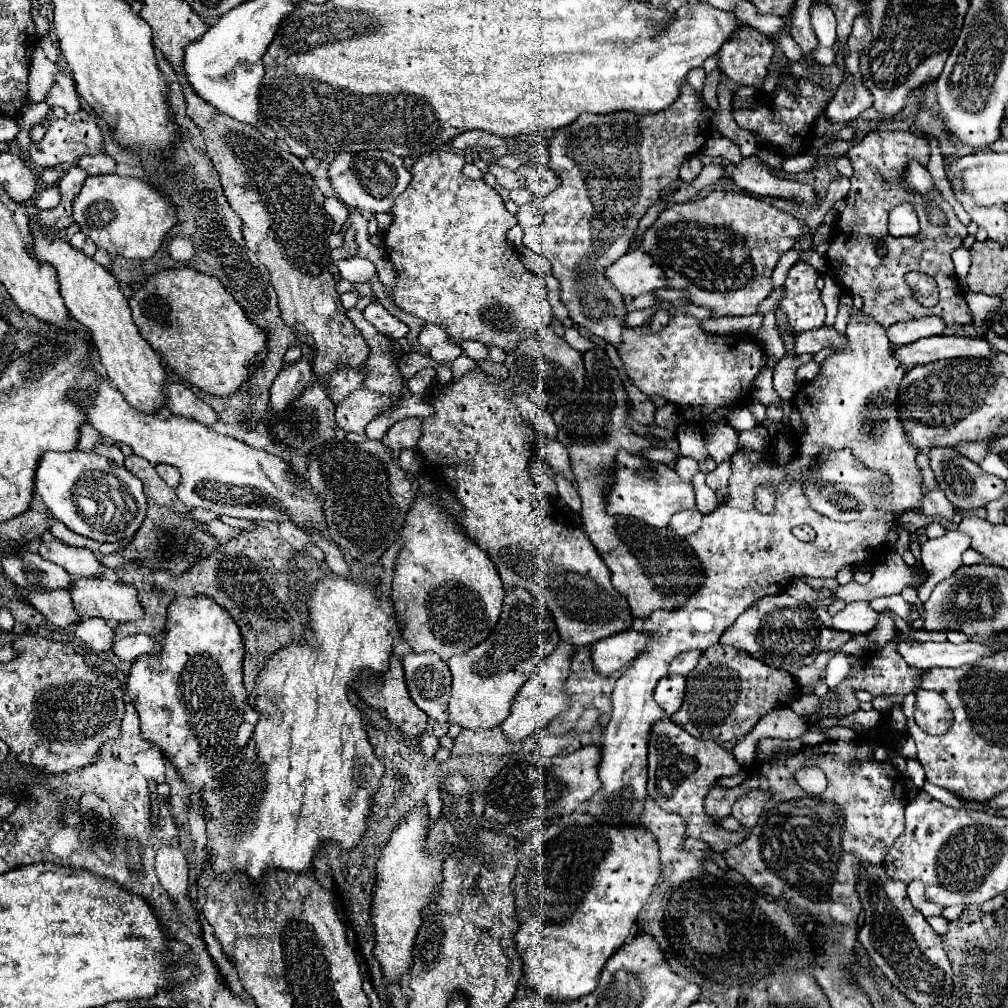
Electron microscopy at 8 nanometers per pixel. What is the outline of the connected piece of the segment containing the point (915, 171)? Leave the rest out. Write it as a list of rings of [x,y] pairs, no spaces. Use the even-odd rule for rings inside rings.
[[[916,161],[904,173],[904,183],[912,189],[912,193],[920,193],[922,197],[926,197],[934,189],[930,171],[926,167],[922,167],[920,163],[916,163]]]

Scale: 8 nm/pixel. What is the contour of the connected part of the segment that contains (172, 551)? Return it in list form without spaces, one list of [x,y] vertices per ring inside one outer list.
[[[130,455],[126,457],[124,467],[134,473],[142,483],[144,483],[144,493],[148,497],[148,515],[144,519],[142,531],[136,533],[136,537],[120,551],[114,555],[104,555],[100,557],[100,563],[112,567],[112,569],[122,569],[126,563],[142,563],[148,569],[164,569],[172,575],[180,575],[188,571],[192,565],[202,561],[204,557],[210,557],[214,551],[220,549],[220,539],[210,535],[206,531],[206,525],[188,517],[180,517],[184,513],[190,513],[190,507],[184,507],[176,495],[174,487],[168,487],[156,473],[154,465],[148,463],[144,457]]]

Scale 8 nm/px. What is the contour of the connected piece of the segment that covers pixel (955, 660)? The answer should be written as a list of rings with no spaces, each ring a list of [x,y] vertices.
[[[896,635],[894,639],[896,651],[918,673],[926,673],[934,667],[960,667],[966,663],[974,663],[986,653],[996,653],[1000,649],[996,643],[974,643],[974,641],[966,641],[960,645],[954,645],[950,641],[908,643],[900,635]]]

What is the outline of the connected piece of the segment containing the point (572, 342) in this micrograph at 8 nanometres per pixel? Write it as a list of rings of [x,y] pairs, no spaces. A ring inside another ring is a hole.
[[[575,326],[565,330],[564,339],[566,339],[566,343],[568,343],[572,349],[576,349],[576,351],[580,351],[580,353],[584,353],[586,349],[598,348],[597,345],[583,338]]]

